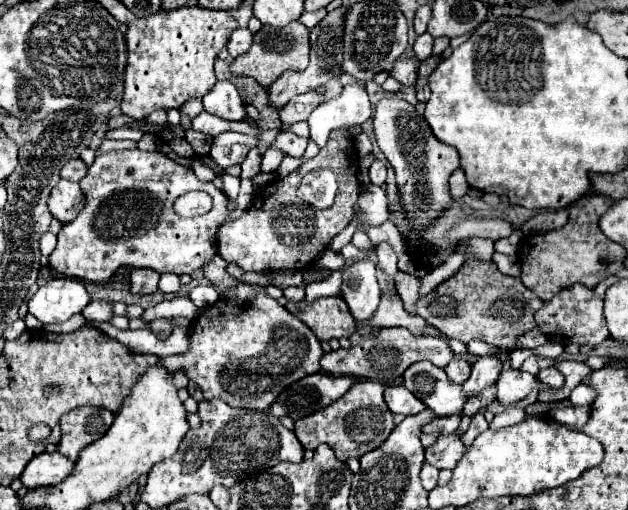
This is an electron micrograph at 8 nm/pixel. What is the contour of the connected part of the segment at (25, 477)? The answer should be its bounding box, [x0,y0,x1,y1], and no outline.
[20,453,74,487]

